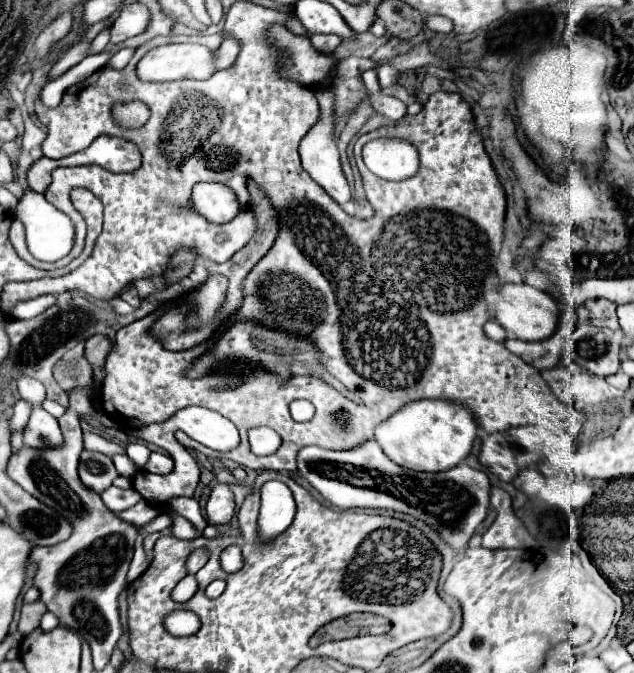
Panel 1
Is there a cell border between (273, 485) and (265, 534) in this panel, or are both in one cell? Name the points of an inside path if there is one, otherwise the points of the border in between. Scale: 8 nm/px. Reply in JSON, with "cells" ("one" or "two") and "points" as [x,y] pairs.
{"cells":"one","points":[[270,510]]}

